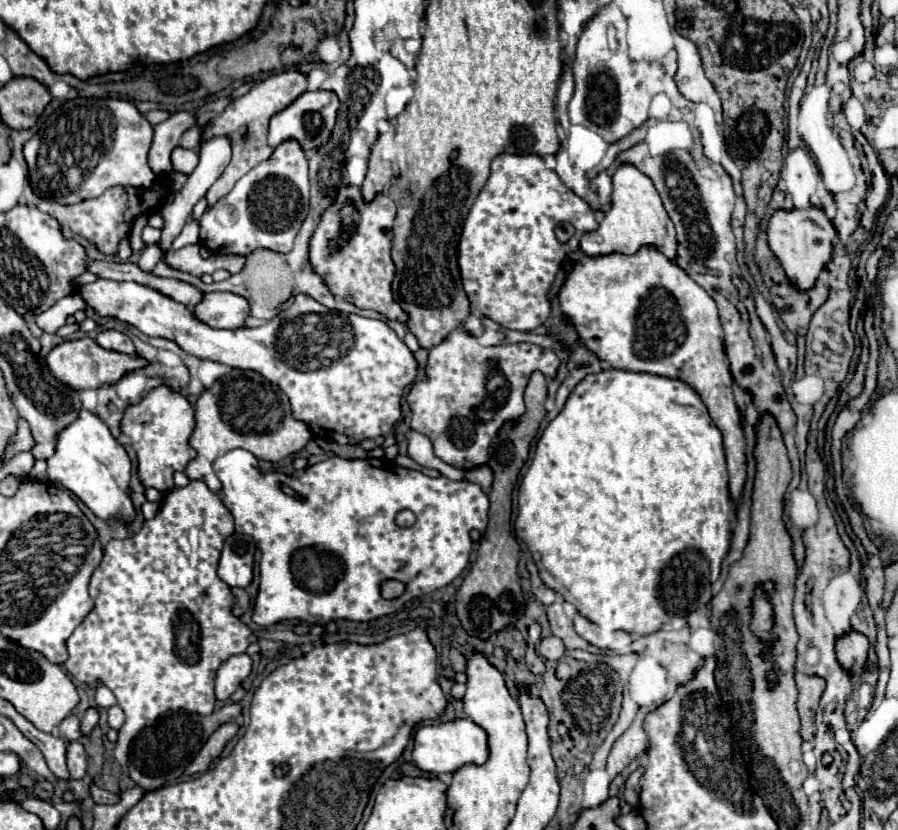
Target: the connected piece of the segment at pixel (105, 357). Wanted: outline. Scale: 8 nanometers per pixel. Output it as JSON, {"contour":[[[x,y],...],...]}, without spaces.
{"contour":[[[80,338],[80,340],[58,344],[46,356],[46,364],[48,364],[48,368],[52,370],[52,374],[60,382],[68,384],[74,390],[86,390],[86,388],[98,388],[100,384],[114,384],[124,374],[148,366],[148,360],[140,358],[140,356],[128,356],[128,354],[122,354],[122,352],[104,350],[104,348],[100,348],[96,344],[96,340],[92,340],[92,338]]]}

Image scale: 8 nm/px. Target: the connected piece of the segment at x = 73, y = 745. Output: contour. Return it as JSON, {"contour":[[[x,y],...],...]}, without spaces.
{"contour":[[[70,742],[68,744],[68,752],[66,752],[66,760],[68,760],[68,770],[70,776],[74,780],[80,780],[86,776],[86,768],[88,768],[88,758],[84,752],[84,746],[80,742]]]}

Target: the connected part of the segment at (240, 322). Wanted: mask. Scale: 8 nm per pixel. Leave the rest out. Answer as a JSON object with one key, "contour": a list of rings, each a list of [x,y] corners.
{"contour":[[[210,292],[204,300],[194,306],[194,314],[214,328],[244,328],[248,320],[248,300],[232,292]]]}

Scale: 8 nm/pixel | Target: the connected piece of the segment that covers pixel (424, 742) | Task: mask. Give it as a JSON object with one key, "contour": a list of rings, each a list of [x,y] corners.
{"contour":[[[456,718],[452,722],[444,722],[440,726],[422,726],[416,732],[416,744],[412,750],[412,760],[424,772],[432,776],[438,774],[452,774],[456,768],[464,764],[486,764],[488,762],[488,734],[476,722],[468,718]]]}

